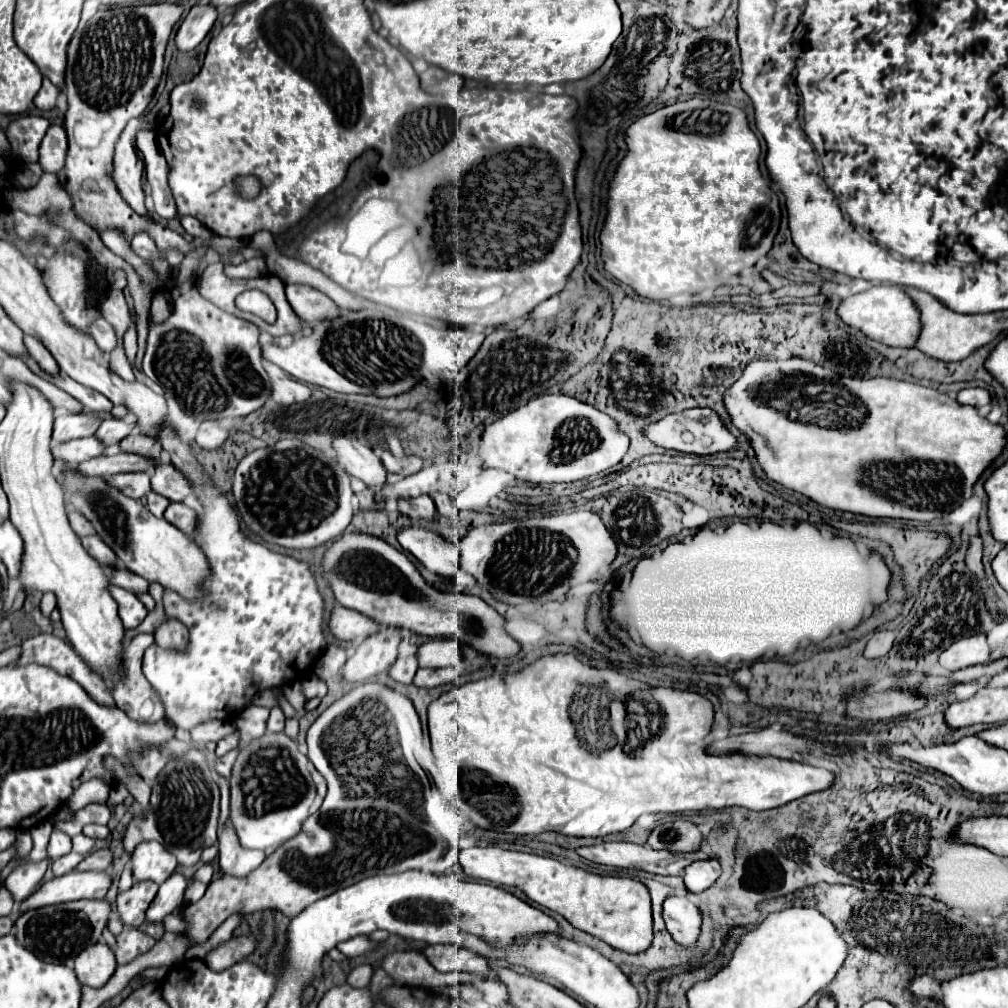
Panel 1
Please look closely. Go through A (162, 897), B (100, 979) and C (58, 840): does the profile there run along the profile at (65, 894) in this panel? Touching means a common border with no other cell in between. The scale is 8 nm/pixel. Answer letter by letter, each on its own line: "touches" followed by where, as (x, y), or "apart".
A: apart
B: apart
C: apart

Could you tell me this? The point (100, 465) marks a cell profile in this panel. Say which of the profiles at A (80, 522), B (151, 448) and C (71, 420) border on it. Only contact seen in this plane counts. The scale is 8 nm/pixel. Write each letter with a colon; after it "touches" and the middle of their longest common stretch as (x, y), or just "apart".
A: apart
B: touches (138, 453)
C: apart

